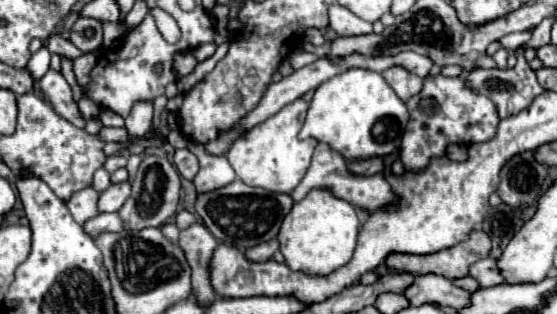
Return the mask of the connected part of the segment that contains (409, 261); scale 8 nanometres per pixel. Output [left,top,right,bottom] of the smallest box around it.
[385,230,491,278]

